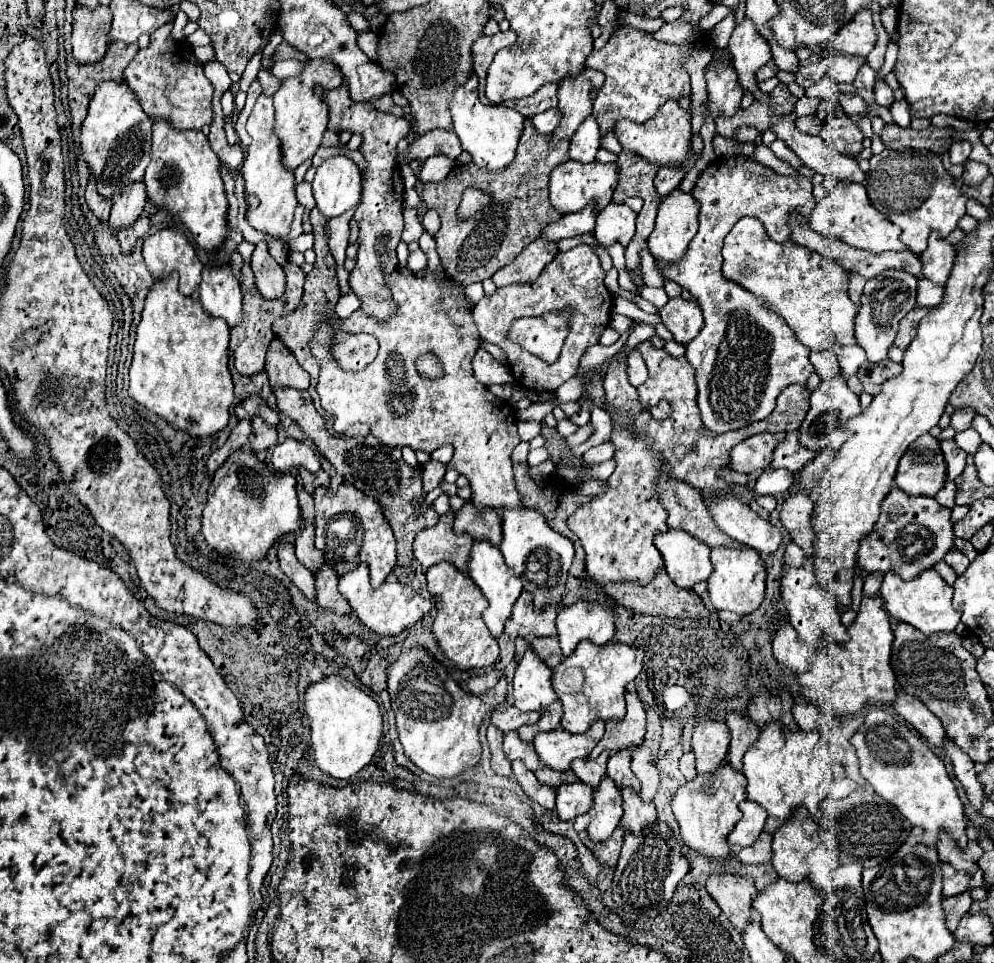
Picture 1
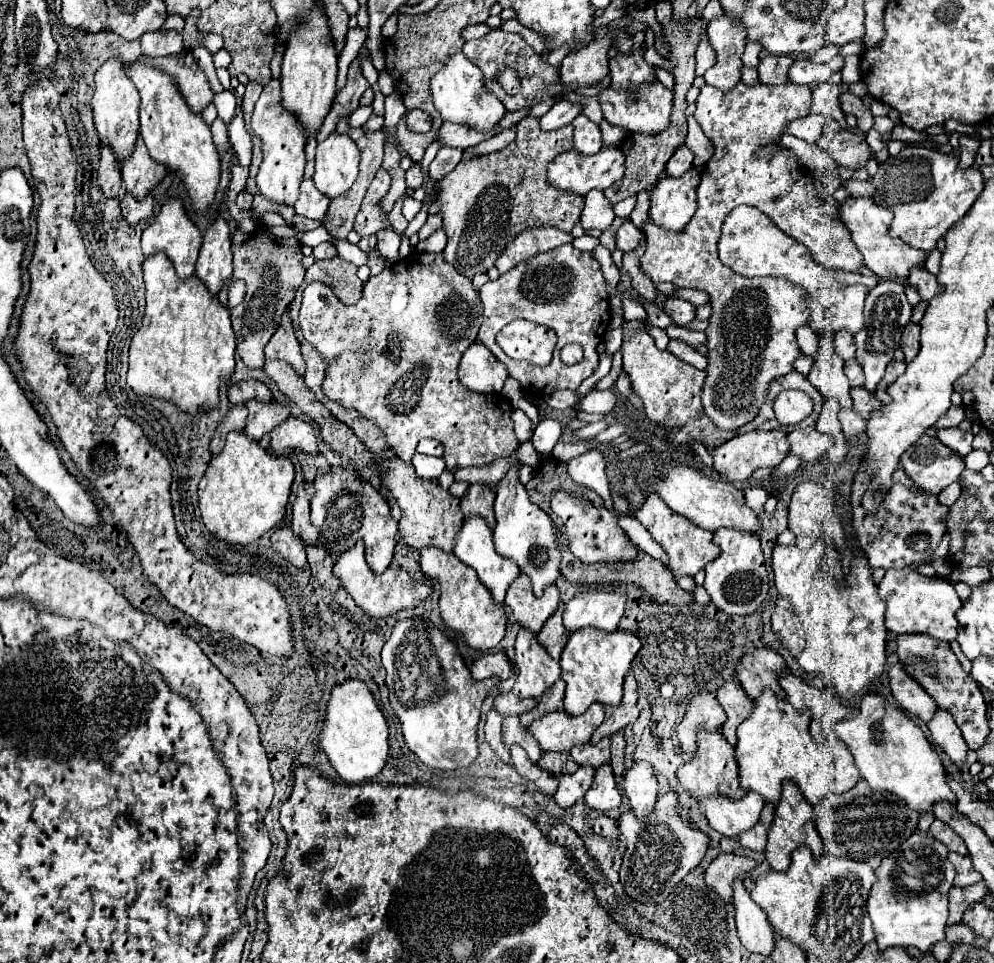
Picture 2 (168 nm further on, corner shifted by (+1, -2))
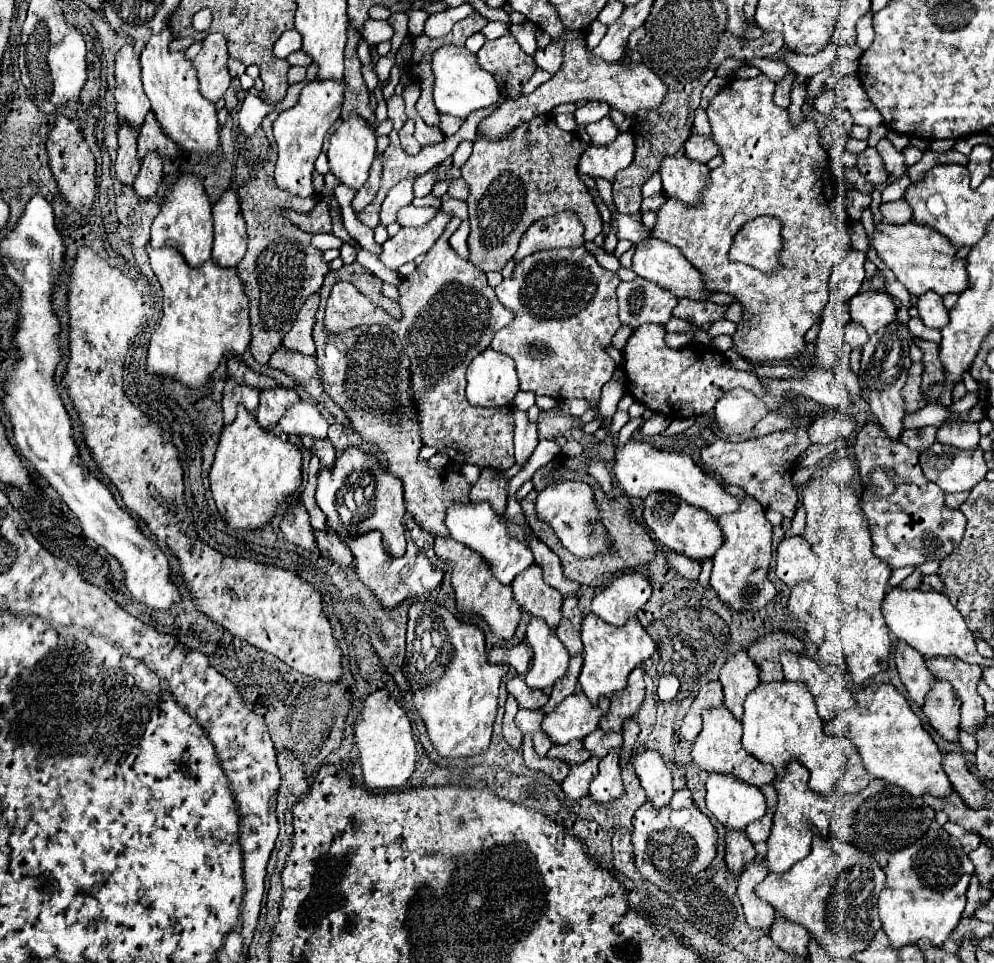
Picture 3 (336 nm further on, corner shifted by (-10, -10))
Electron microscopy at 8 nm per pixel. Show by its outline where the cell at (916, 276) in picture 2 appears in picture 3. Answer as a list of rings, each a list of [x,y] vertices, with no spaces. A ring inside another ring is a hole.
[[[924,293],[918,297],[918,313],[924,325],[928,327],[944,327],[948,323],[948,309],[942,303],[942,297],[938,293]]]

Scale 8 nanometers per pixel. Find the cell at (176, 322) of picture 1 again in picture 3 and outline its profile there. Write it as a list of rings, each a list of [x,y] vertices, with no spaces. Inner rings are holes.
[[[148,249],[150,267],[158,277],[158,283],[164,291],[164,315],[156,333],[150,339],[146,373],[172,377],[178,383],[198,389],[210,381],[212,373],[220,365],[224,355],[242,357],[250,345],[250,319],[248,319],[248,299],[242,291],[242,281],[236,277],[236,269],[216,267],[212,261],[206,261],[202,267],[192,269],[186,265],[184,257],[174,249]]]

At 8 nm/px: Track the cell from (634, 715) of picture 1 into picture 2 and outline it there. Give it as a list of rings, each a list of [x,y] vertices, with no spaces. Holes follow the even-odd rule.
[[[629,671],[629,677],[625,677],[623,689],[625,691],[623,691],[623,699],[621,699],[619,705],[605,705],[605,719],[593,731],[591,743],[597,743],[605,735],[613,735],[613,733],[621,731],[623,727],[627,727],[629,723],[633,723],[639,717],[639,709],[637,709],[637,683],[635,683],[635,677],[633,677],[631,671]]]

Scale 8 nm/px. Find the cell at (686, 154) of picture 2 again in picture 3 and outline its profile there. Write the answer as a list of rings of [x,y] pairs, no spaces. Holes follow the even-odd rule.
[[[696,133],[690,135],[684,149],[686,149],[686,157],[690,161],[700,161],[700,163],[708,163],[714,155],[718,155],[718,147],[714,145],[714,141],[704,139],[704,137],[696,135]]]

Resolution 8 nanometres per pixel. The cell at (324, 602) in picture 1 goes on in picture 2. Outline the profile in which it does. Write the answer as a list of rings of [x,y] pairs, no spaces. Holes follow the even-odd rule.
[[[305,545],[305,549],[307,549],[309,567],[311,567],[315,579],[323,587],[335,591],[339,587],[339,579],[333,575],[333,559],[327,553],[327,549],[321,547],[321,545]]]

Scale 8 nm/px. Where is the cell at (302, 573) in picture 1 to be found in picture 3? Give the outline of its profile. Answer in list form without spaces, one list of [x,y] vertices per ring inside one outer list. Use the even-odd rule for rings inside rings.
[[[296,503],[294,507],[288,509],[288,513],[284,515],[284,519],[280,523],[280,531],[284,533],[284,539],[288,543],[296,543],[298,547],[302,547],[308,553],[314,553],[316,551],[314,531],[310,527],[308,513],[302,507],[302,503]]]

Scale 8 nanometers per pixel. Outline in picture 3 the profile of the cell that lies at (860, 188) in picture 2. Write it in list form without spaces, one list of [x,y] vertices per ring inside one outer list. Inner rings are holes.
[[[904,199],[900,201],[882,201],[880,203],[880,213],[886,223],[908,223],[912,219],[912,209]]]

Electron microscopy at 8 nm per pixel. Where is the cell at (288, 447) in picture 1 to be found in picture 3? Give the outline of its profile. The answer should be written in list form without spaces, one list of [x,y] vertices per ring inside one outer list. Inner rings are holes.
[[[298,401],[292,405],[284,417],[280,419],[278,425],[286,435],[296,435],[296,437],[316,437],[316,439],[326,439],[328,423],[322,417],[320,409],[314,403]]]

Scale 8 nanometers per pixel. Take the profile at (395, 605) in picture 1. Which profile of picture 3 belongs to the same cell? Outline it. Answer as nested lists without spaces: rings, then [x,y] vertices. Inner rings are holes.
[[[370,531],[366,535],[350,539],[348,547],[354,557],[354,567],[356,567],[358,579],[376,595],[380,605],[386,609],[394,609],[396,605],[400,605],[406,599],[428,595],[442,583],[444,571],[440,567],[430,565],[430,561],[418,551],[418,547],[412,543],[412,539],[408,539],[406,553],[400,559],[394,559],[384,553],[378,531]]]

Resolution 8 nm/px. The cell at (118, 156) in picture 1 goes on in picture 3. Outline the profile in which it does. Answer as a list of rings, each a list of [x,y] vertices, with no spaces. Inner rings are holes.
[[[124,45],[116,53],[116,113],[118,121],[132,125],[138,133],[144,123],[146,113],[150,111],[148,97],[144,97],[140,81],[140,61],[134,55],[132,45]]]

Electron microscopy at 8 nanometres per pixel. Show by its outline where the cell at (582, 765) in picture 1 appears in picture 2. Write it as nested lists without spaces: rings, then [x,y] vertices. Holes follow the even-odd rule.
[[[603,737],[597,745],[585,743],[585,745],[575,745],[571,749],[571,757],[579,763],[579,765],[593,765],[595,769],[601,767],[603,763],[609,763],[609,737]]]

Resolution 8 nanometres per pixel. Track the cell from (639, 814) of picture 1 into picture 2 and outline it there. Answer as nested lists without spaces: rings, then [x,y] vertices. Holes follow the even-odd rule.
[[[635,761],[633,767],[625,771],[623,789],[637,817],[647,817],[653,811],[657,801],[657,777],[647,761]]]

